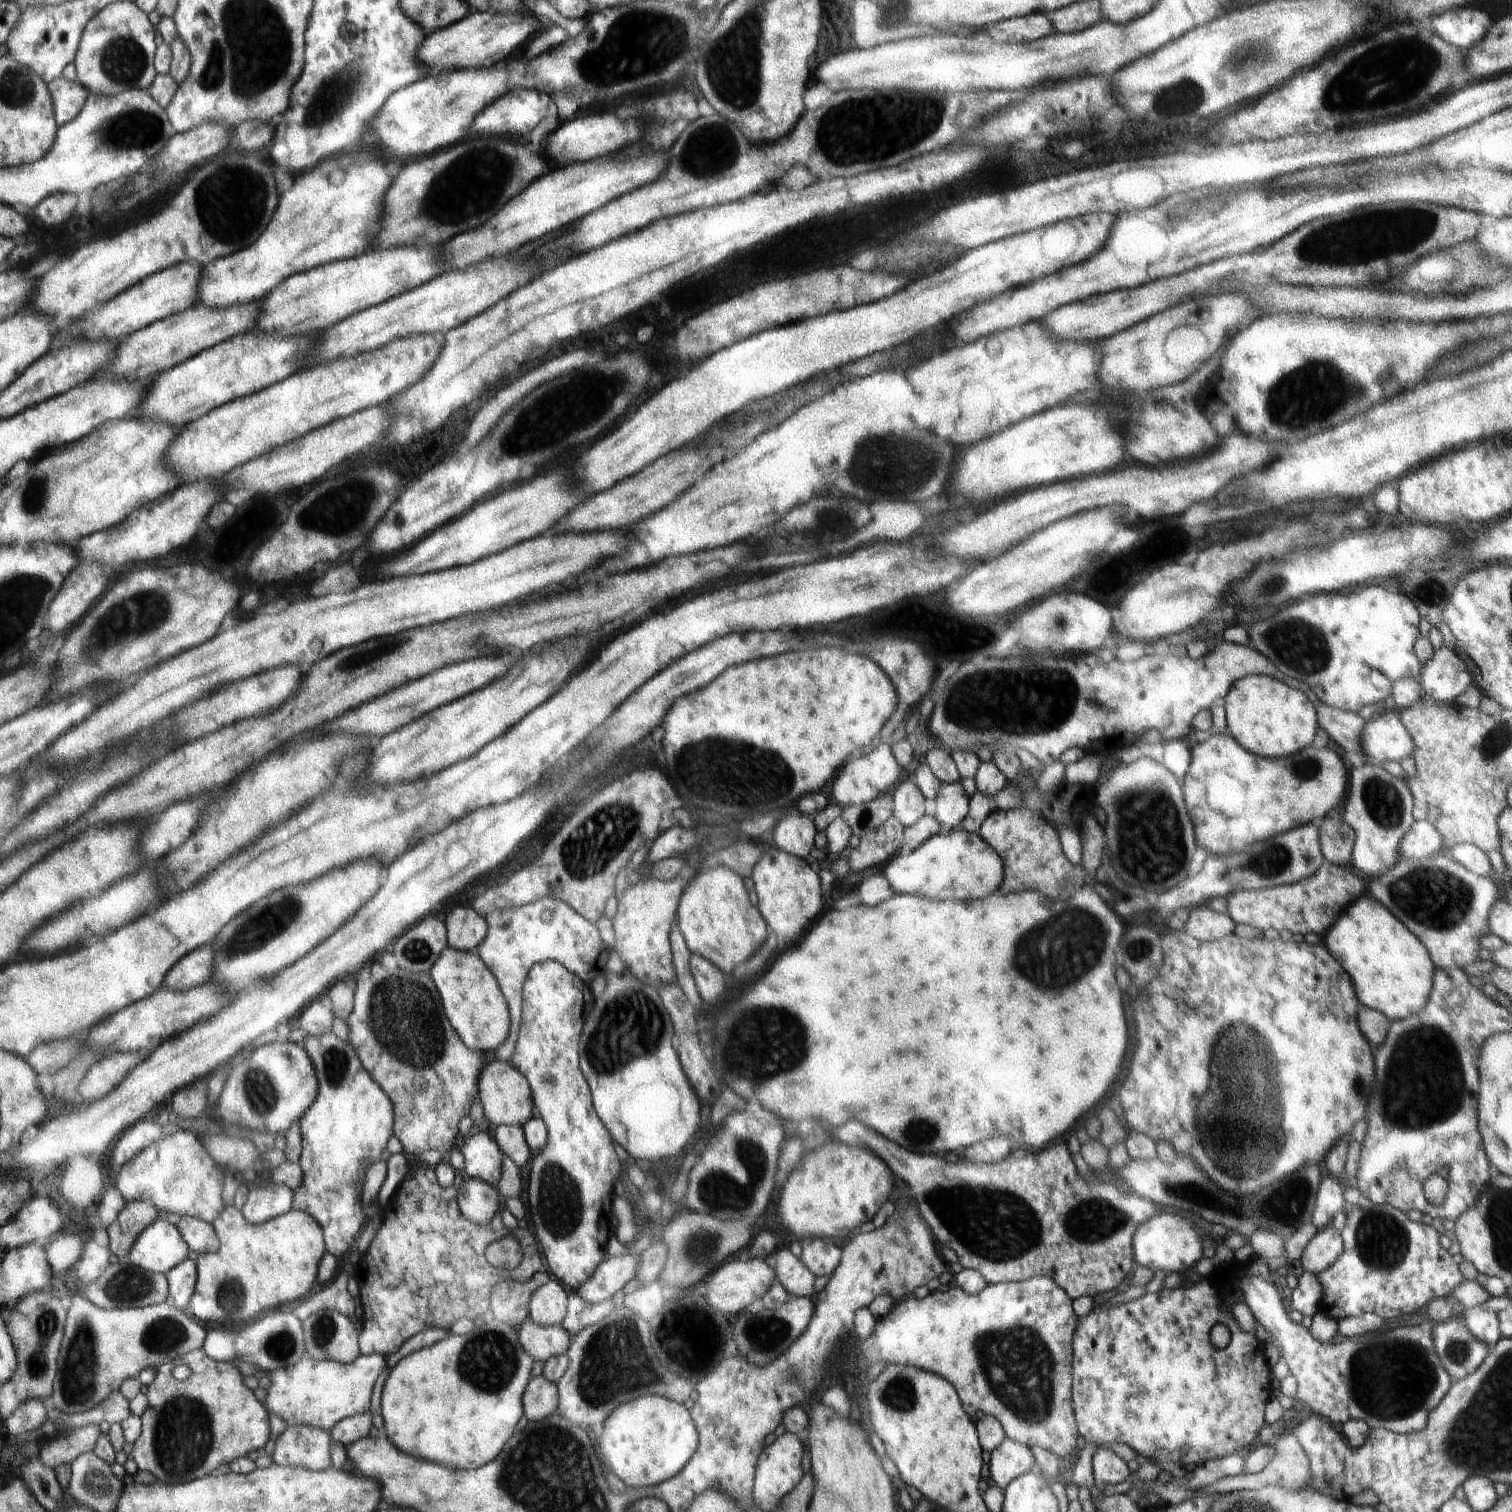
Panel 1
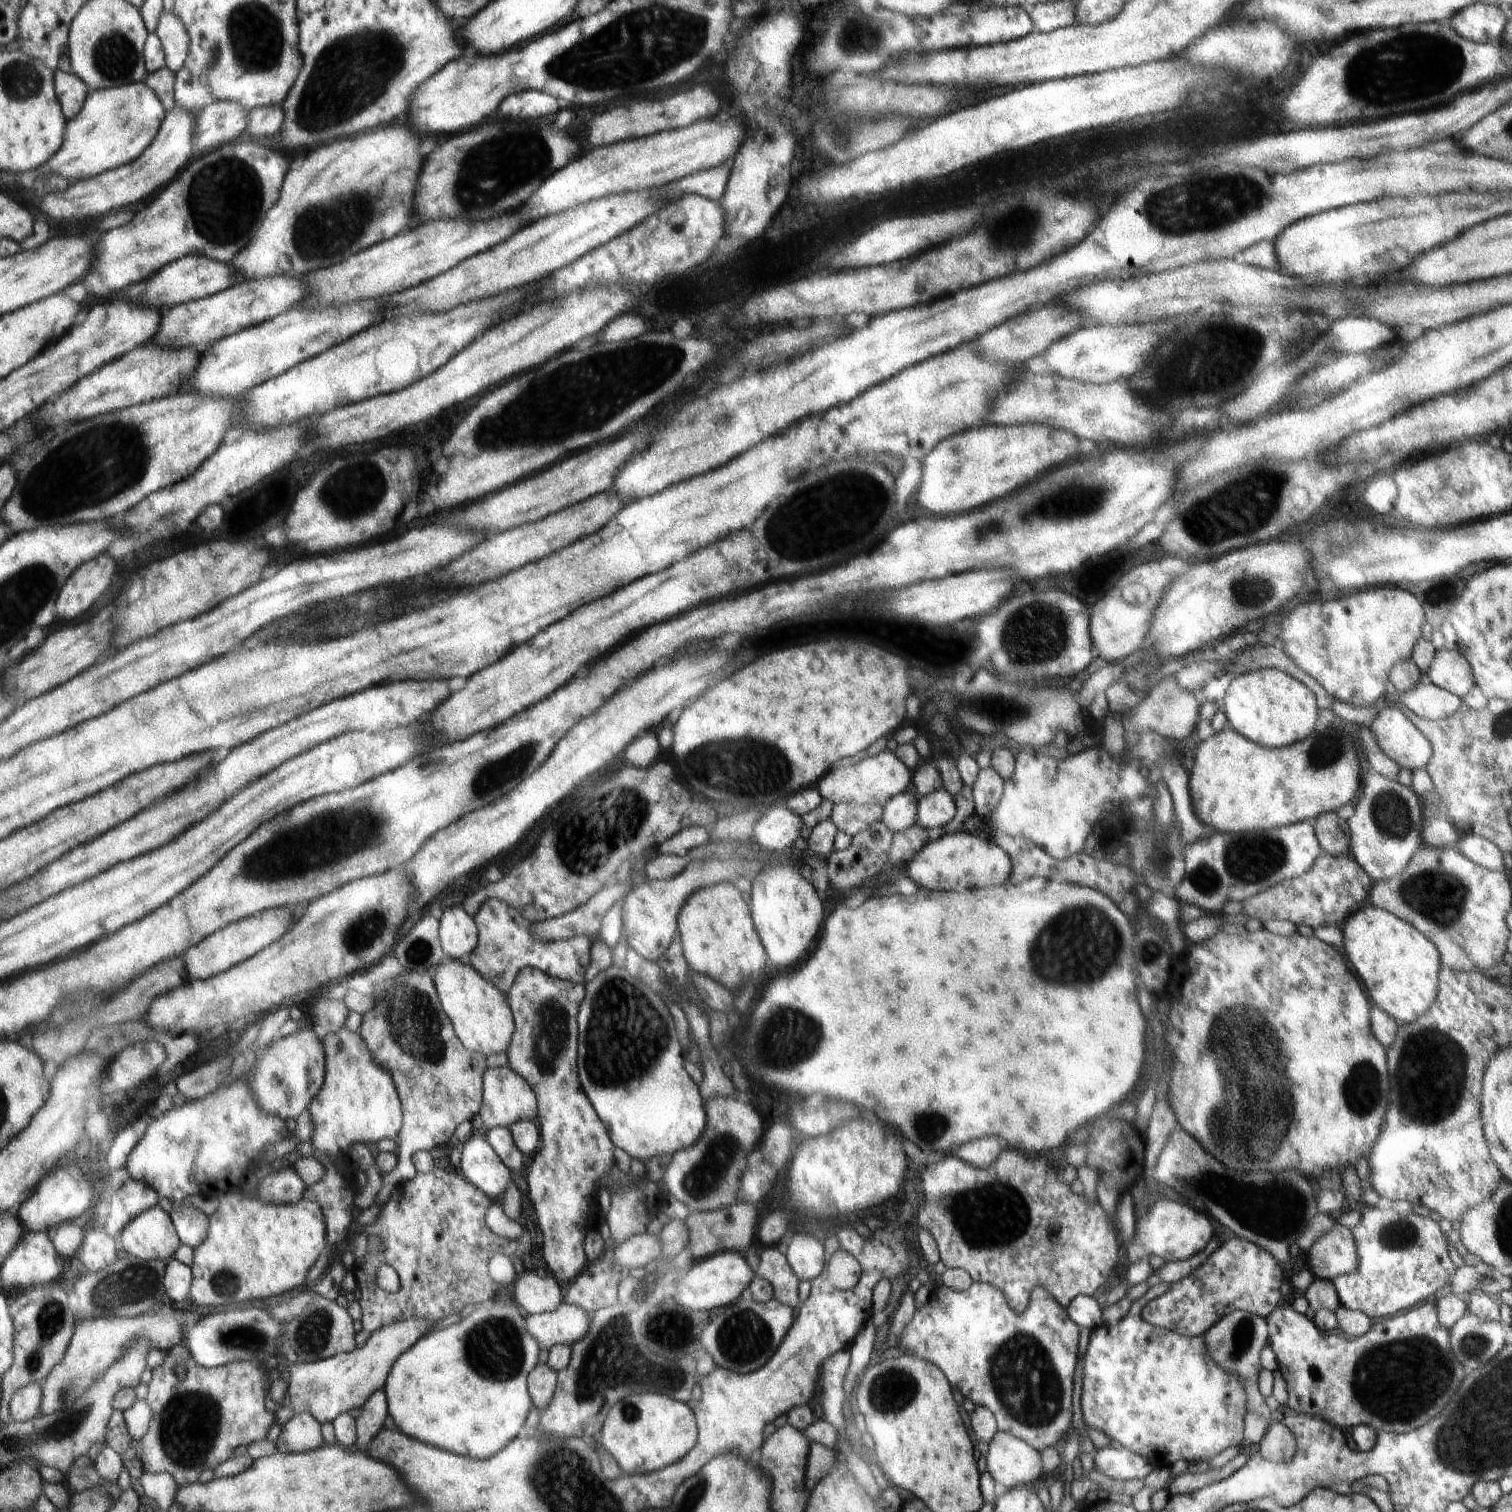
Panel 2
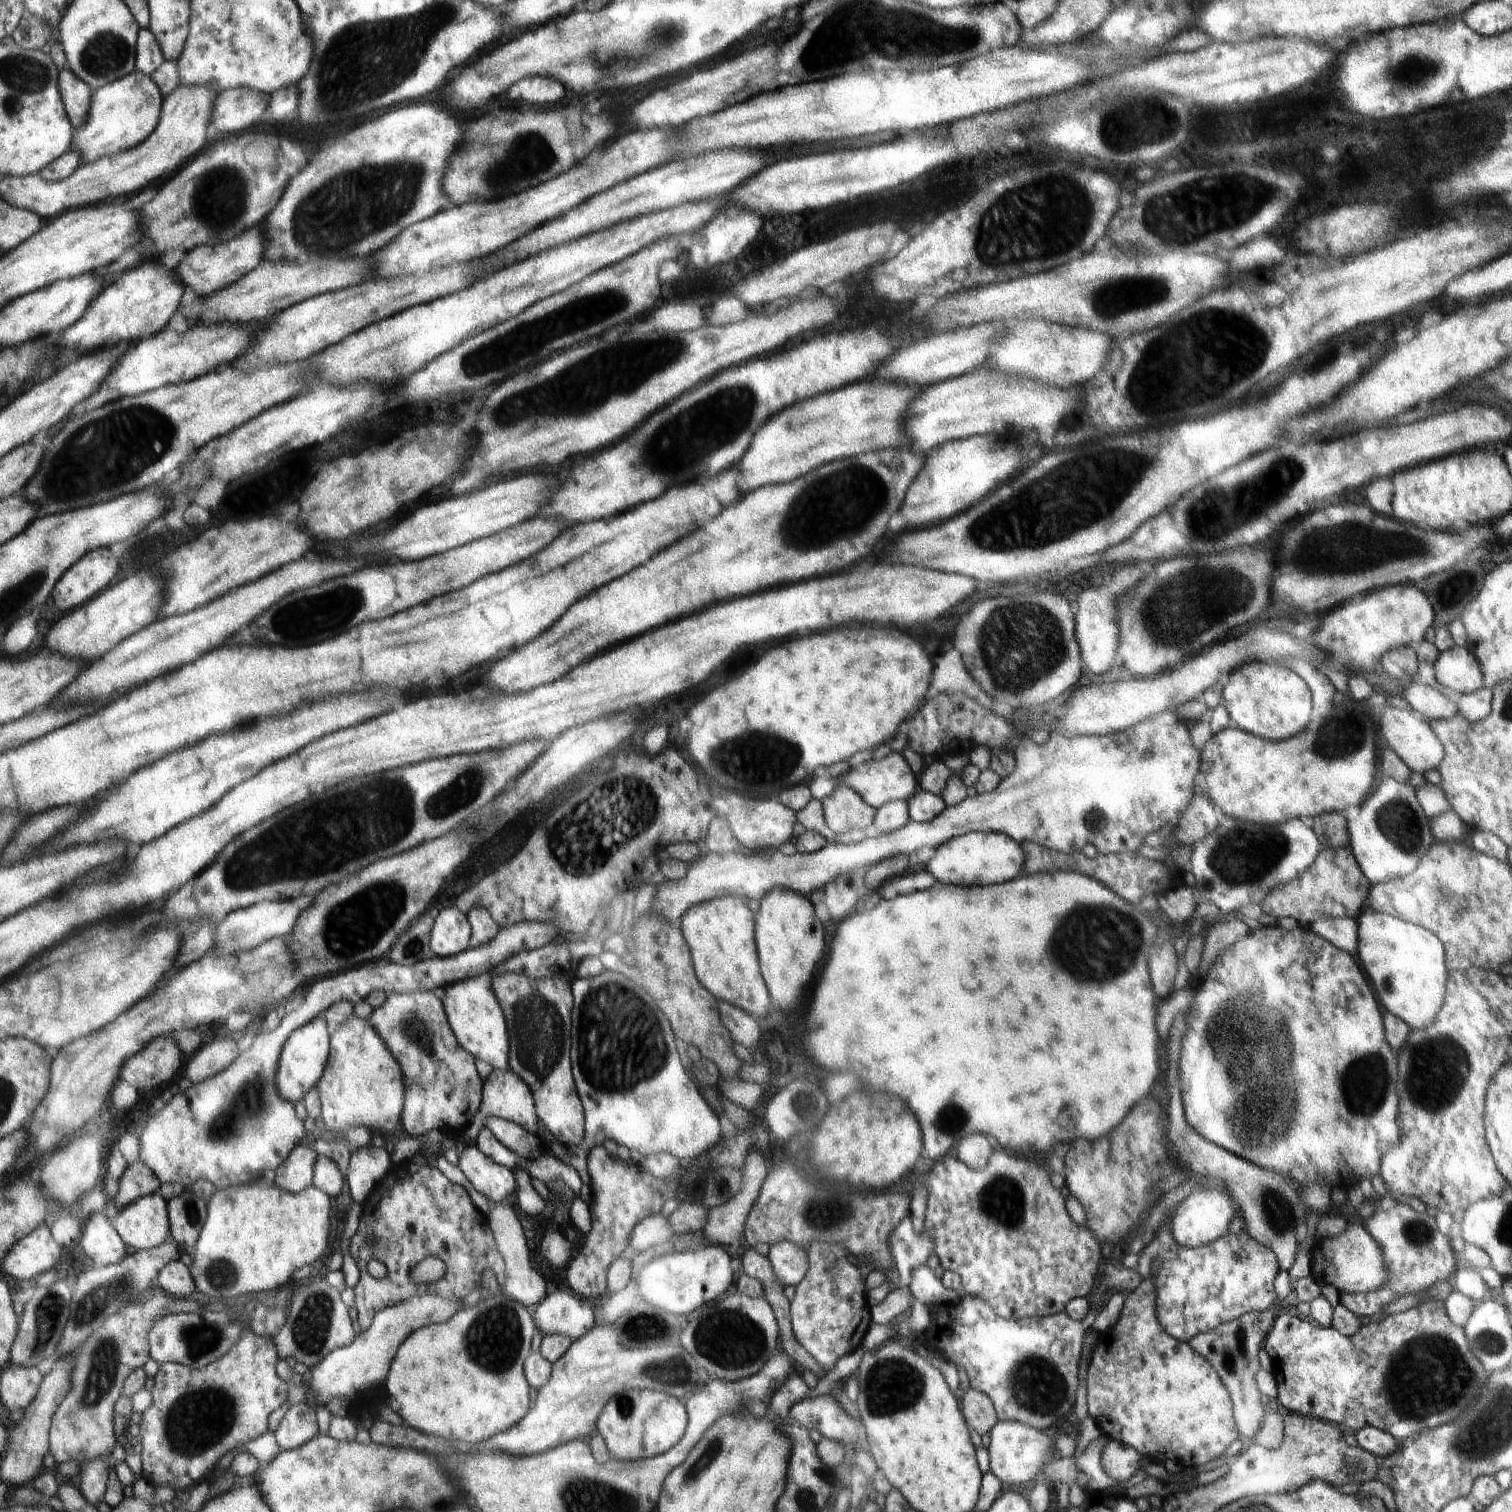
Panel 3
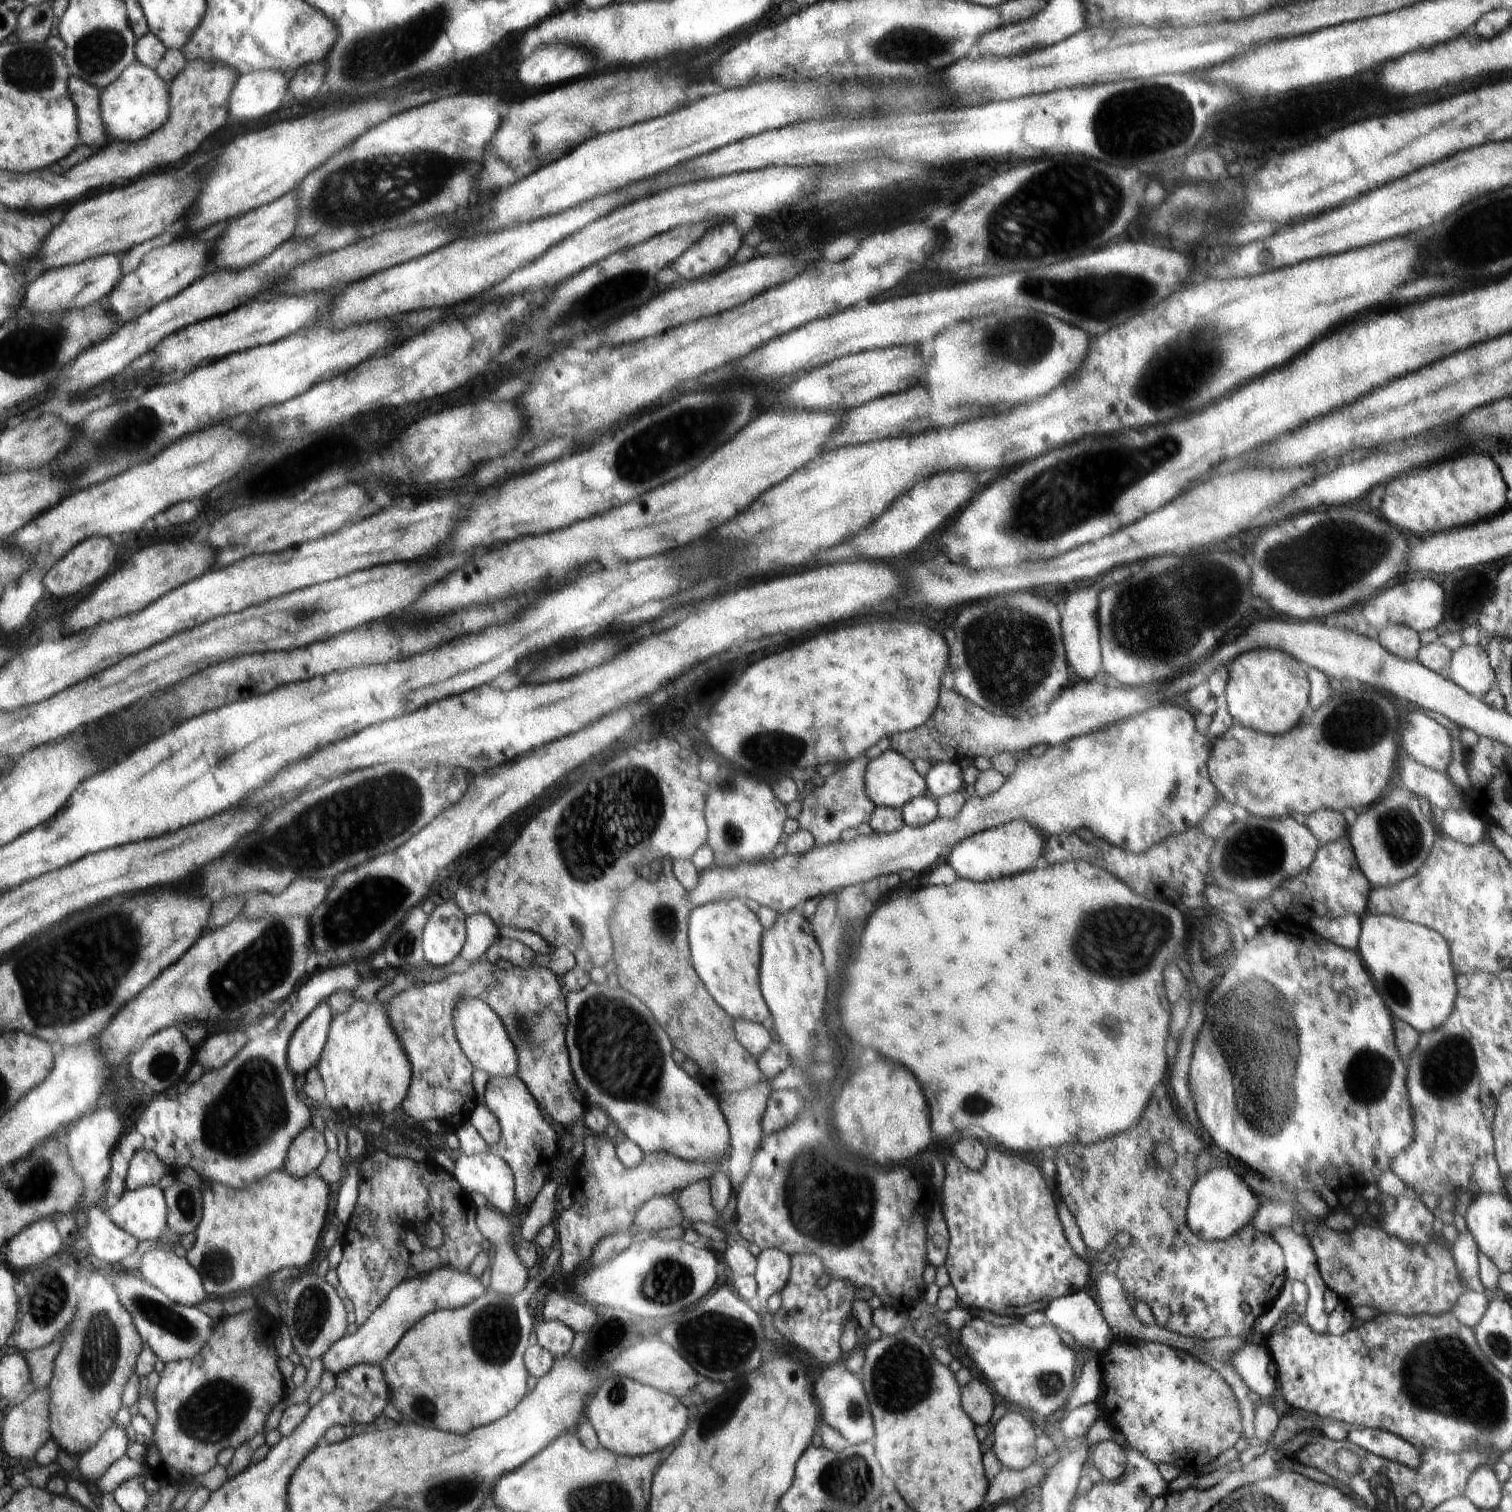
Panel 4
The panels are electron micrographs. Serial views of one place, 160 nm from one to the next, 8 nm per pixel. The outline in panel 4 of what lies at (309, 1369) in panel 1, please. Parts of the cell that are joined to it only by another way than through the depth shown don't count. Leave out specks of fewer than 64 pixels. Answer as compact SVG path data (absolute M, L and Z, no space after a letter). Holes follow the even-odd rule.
M440 1267L425 1277L400 1283L391 1290L387 1300L368 1317L366 1324L354 1328L352 1334L336 1341L323 1354L323 1370L337 1377L360 1363L381 1366L398 1347L400 1340L410 1332L411 1326L418 1324L428 1313L434 1313L438 1309L457 1309L471 1305L477 1298L482 1297L486 1290L480 1284L480 1278L454 1267Z

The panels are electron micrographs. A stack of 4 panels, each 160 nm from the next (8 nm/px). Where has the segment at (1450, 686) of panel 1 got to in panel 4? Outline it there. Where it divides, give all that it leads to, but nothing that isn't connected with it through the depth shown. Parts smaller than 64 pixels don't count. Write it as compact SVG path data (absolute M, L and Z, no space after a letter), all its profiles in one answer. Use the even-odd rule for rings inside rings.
M1463 644L1451 653L1453 656L1449 662L1450 680L1472 696L1482 699L1496 680L1485 650L1479 644L1476 646Z

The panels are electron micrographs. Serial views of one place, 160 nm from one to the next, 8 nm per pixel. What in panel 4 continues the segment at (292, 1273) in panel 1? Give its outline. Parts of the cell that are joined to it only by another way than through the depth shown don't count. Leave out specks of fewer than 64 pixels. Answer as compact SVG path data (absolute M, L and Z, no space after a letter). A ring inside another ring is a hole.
M286 1170L268 1173L256 1182L256 1188L232 1190L232 1186L216 1186L206 1190L208 1218L203 1218L196 1232L197 1242L188 1251L188 1260L203 1275L204 1286L212 1298L226 1299L230 1292L260 1286L266 1278L284 1266L306 1266L316 1252L318 1238L322 1236L326 1208L328 1208L328 1186L319 1174L310 1174L296 1179Z

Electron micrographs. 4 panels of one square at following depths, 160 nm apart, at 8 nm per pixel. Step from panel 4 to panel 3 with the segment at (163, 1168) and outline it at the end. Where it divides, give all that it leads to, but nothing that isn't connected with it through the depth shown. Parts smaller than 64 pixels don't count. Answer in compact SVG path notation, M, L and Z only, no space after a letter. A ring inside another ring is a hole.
M144 1160L140 1164L129 1165L126 1174L120 1180L120 1190L114 1197L118 1213L145 1196L160 1193L162 1185L155 1170Z

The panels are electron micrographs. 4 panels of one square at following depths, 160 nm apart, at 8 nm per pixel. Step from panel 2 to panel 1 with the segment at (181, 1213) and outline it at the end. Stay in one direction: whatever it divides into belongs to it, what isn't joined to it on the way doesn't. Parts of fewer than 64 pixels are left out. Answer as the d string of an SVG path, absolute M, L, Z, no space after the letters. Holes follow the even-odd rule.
M183 1216L177 1225L191 1249L200 1256L218 1252L219 1238L212 1223L193 1216Z

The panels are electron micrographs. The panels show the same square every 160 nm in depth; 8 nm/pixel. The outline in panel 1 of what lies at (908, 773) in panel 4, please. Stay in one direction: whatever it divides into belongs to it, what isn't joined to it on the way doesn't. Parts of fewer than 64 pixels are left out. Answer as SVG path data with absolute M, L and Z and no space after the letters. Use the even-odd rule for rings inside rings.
M880 744L870 754L864 754L858 760L850 760L848 766L844 766L844 770L836 775L836 780L832 784L834 800L842 807L847 807L848 805L864 805L874 800L876 796L882 796L882 792L886 792L900 776L900 768L894 757L888 744Z

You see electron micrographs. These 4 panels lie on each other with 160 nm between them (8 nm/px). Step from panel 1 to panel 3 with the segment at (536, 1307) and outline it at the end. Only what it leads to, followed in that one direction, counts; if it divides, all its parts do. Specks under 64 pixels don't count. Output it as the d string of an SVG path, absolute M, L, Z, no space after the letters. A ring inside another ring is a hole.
M507 1203L495 1204L491 1206L488 1220L491 1222L492 1234L496 1235L496 1242L500 1254L506 1262L507 1280L501 1288L501 1292L516 1299L518 1302L524 1303L524 1306L536 1306L542 1302L546 1296L546 1282L544 1278L532 1270L530 1266L530 1250L526 1246L526 1238L524 1238L524 1230L520 1226L520 1220L516 1216L516 1212L510 1208Z

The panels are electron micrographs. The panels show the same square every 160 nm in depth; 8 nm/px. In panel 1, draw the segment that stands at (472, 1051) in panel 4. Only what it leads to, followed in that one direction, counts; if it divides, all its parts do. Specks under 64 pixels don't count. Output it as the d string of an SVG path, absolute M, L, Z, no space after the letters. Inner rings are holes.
M448 946L428 972L442 995L443 1006L459 1037L472 1050L481 1053L496 1050L510 1036L511 1012L499 982L486 968L476 951L461 951Z

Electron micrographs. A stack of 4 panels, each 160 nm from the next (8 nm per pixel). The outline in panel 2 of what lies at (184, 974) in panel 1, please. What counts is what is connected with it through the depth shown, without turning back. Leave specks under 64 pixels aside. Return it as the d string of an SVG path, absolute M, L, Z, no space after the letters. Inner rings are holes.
M288 908L266 909L260 916L243 918L242 921L232 923L218 932L210 934L199 945L184 954L185 965L191 980L206 980L239 965L278 940L278 936L288 930L290 922L292 922L292 914Z

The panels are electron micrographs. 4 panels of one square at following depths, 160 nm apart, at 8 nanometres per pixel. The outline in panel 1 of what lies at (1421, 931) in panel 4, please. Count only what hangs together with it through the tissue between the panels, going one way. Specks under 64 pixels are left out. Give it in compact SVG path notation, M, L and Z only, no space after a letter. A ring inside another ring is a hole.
M1366 895L1350 903L1326 933L1326 948L1350 975L1358 1000L1393 1020L1424 1008L1432 990L1436 966L1426 946L1376 899Z

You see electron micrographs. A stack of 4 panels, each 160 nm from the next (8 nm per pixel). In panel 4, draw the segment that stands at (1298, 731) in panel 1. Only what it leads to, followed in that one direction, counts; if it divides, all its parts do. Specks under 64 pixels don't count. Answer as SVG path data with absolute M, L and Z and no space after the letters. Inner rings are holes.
M1250 650L1228 666L1225 702L1240 724L1264 734L1290 732L1308 704L1308 678L1302 666L1280 650Z

